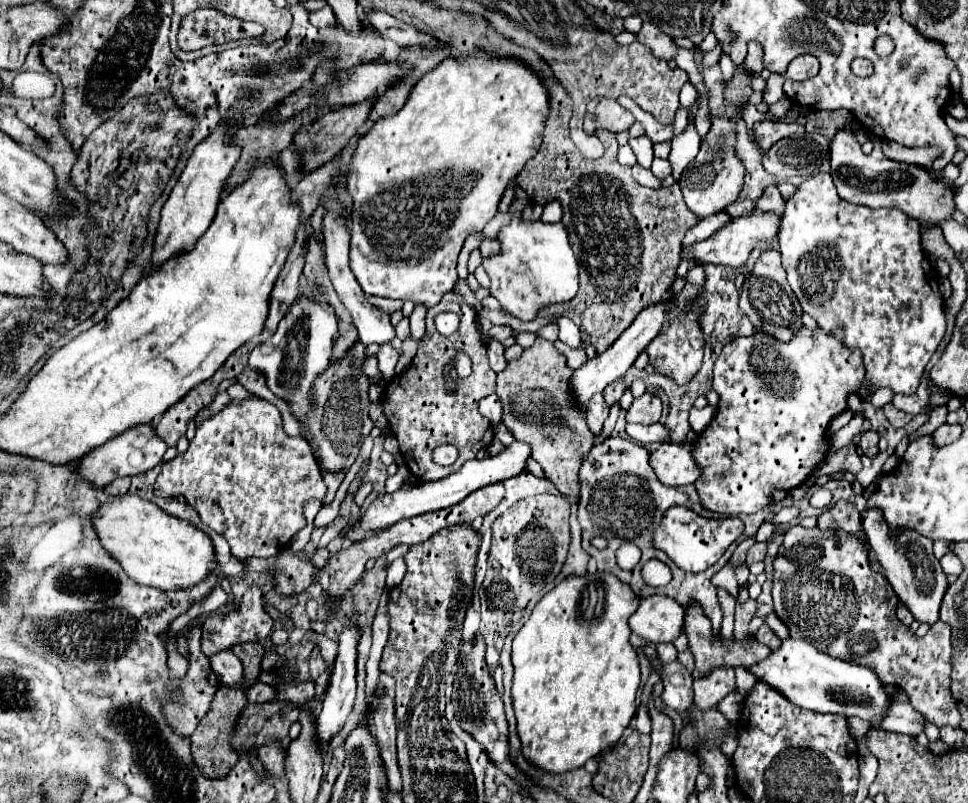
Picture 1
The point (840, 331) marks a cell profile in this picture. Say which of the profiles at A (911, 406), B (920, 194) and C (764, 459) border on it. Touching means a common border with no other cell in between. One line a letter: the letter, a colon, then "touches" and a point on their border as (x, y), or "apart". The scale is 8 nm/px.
A: touches (914, 392)
B: touches (871, 207)
C: touches (850, 349)

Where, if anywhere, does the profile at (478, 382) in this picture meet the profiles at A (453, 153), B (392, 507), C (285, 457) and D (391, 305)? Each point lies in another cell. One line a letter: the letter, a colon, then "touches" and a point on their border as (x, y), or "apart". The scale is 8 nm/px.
A: touches (440, 300)
B: touches (448, 474)
C: apart
D: apart

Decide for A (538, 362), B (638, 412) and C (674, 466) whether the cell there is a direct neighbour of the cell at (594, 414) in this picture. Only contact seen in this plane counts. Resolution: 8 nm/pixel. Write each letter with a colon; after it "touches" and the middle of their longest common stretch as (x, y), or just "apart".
A: touches (587, 422)
B: apart
C: apart

